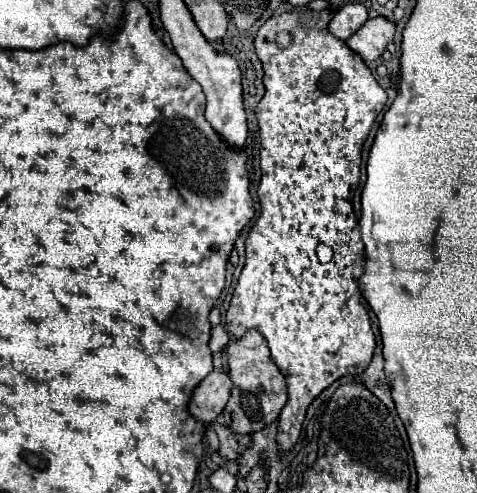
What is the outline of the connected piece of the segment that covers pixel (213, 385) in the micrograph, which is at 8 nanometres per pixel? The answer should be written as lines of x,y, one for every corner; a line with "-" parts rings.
214,371
194,389
188,411
204,423
213,422
224,410
230,391
230,375

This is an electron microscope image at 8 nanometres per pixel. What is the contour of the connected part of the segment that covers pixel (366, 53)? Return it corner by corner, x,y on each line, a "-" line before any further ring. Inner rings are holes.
376,17
376,19
368,19
350,39
348,39
348,47
358,53
364,61
374,61
376,57
382,55
382,51
386,49
386,45
392,41
396,27
388,27
392,25
392,21
384,19
384,17

